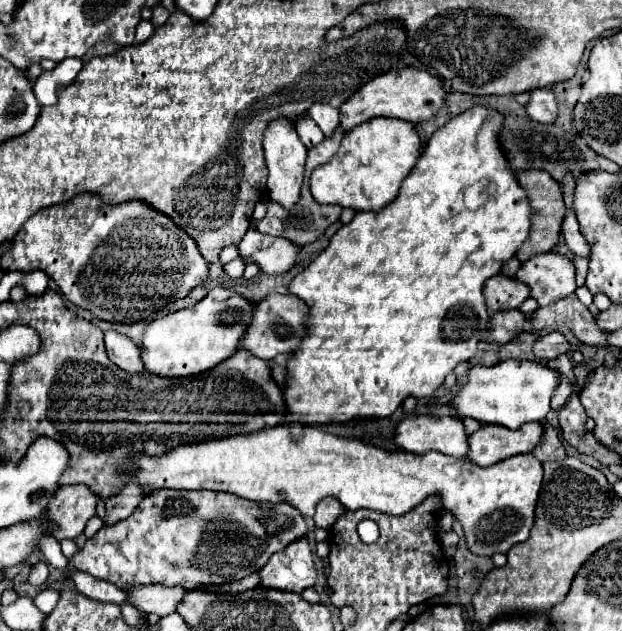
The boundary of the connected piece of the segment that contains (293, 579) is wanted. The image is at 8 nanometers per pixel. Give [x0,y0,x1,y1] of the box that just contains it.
[260,539,316,593]

